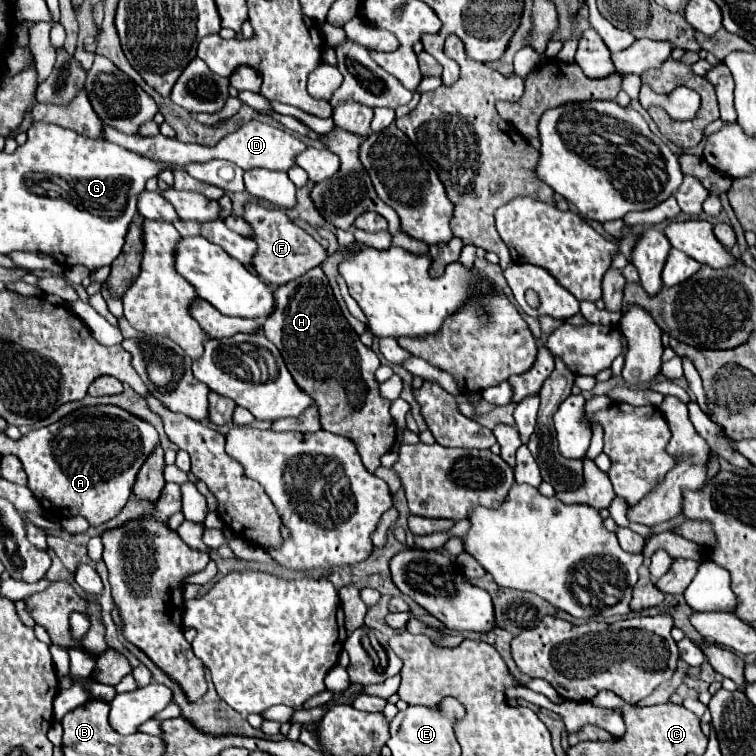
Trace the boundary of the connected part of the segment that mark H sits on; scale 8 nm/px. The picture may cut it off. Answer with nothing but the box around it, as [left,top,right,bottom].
[263,273,397,471]

